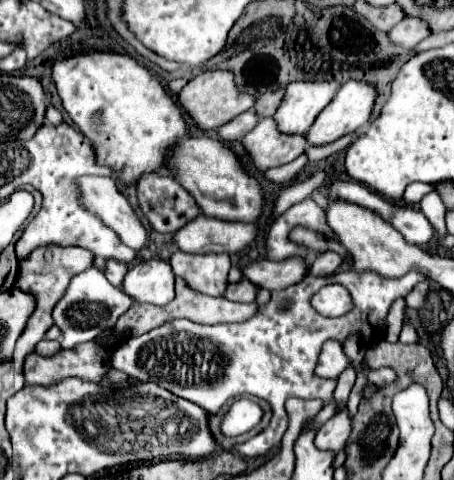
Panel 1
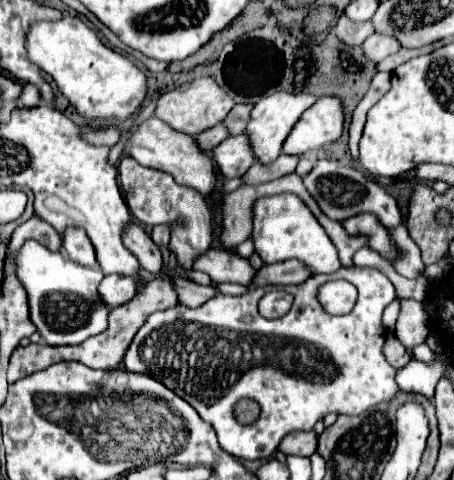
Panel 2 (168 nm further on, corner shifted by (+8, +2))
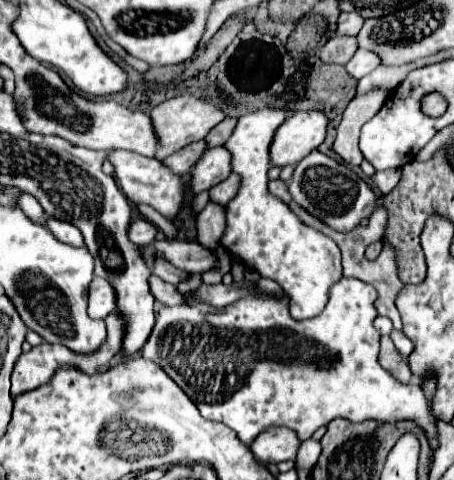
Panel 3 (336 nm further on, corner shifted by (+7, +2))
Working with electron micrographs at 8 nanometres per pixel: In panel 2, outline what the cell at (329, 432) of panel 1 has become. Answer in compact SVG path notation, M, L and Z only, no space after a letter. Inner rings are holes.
M314 430L308 432L292 432L282 442L280 448L284 454L296 456L312 456L318 450L318 434Z

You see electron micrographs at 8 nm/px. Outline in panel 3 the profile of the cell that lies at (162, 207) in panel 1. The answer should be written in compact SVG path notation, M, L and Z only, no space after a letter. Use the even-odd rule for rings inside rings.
M109 150L107 160L115 168L115 178L119 188L133 204L149 204L169 220L177 216L183 202L183 182L179 176L173 176L173 172L169 172L169 168L165 168L159 160L129 150Z

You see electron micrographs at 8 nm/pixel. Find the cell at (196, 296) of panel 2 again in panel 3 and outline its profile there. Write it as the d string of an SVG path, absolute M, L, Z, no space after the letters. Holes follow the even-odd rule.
M151 274L151 278L149 278L149 288L151 288L153 298L159 300L161 304L165 304L165 306L173 306L173 304L187 302L187 296L185 296L185 294L179 294L173 284L161 280L161 278L155 276L155 274Z

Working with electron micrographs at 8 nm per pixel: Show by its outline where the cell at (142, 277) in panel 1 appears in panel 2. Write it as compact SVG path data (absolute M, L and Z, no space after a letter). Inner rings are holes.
M110 274L110 276L104 276L98 292L100 292L100 300L104 300L104 304L108 304L110 308L116 308L116 306L122 306L128 300L132 300L136 296L138 288L136 288L136 280L132 276Z

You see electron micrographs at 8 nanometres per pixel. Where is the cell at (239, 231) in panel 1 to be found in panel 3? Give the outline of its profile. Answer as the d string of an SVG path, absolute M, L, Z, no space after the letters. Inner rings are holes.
M145 218L131 220L131 224L129 224L129 230L127 230L127 236L129 236L129 240L131 240L133 244L137 244L137 246L153 242L155 234L157 234L157 228L155 228L155 226L153 226L149 220L145 220Z

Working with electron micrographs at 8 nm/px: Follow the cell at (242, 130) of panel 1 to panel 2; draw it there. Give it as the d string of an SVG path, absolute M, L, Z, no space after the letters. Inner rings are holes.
M218 124L218 126L208 128L208 130L204 130L202 134L198 134L198 136L196 136L196 142L198 142L200 150L208 152L208 150L216 148L216 146L218 146L224 138L228 138L228 136L230 136L230 134L228 134L228 128L226 128L224 124Z

